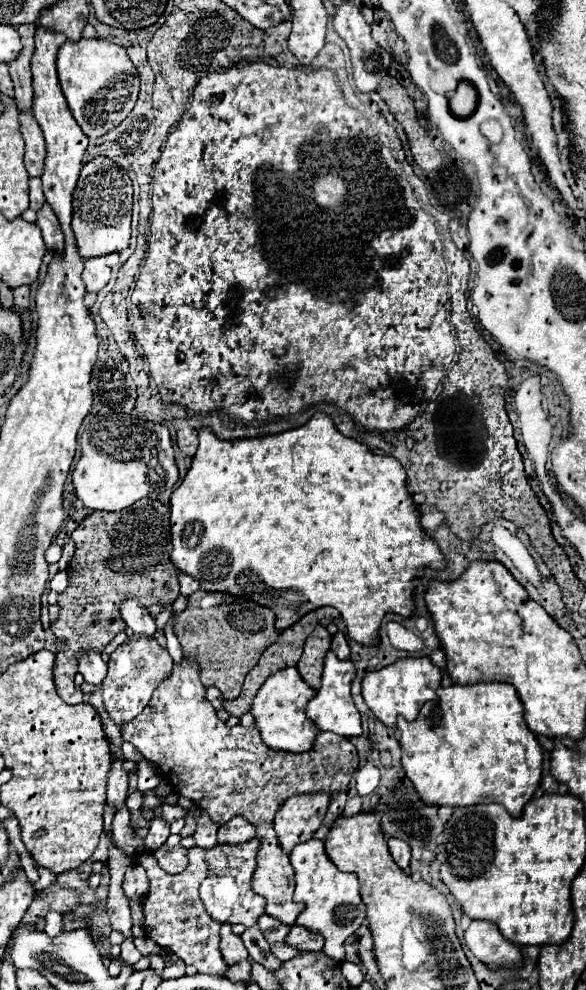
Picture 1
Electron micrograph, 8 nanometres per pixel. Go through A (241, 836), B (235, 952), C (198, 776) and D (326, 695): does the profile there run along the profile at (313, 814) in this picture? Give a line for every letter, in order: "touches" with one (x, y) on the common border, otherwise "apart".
A: apart
B: apart
C: touches (278, 811)
D: apart

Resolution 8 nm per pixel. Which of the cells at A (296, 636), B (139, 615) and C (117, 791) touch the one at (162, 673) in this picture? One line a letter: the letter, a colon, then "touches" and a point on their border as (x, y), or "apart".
A: apart
B: touches (144, 635)
C: apart

